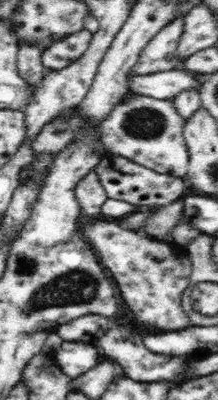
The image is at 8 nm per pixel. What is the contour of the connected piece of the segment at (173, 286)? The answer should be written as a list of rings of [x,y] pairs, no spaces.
[[[104,216],[80,217],[77,224],[101,264],[112,272],[110,276],[136,324],[156,328],[158,332],[178,331],[191,326],[182,307],[182,292],[189,285],[191,274],[191,262],[183,246],[150,239],[146,233],[138,233]]]

